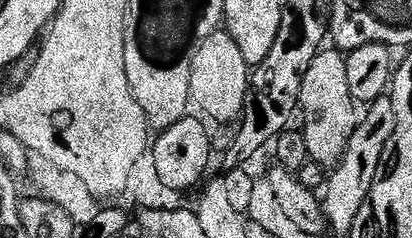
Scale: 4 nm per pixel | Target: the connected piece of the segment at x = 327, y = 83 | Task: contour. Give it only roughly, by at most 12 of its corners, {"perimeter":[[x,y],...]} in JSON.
{"perimeter":[[322,48],[303,75],[309,161],[338,165],[359,120],[346,54]]}

